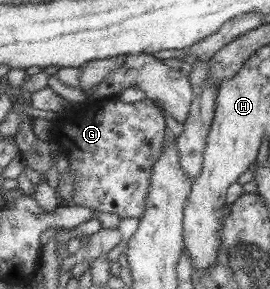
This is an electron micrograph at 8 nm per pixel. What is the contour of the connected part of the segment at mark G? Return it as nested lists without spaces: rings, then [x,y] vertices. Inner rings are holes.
[[[119,97],[107,100],[88,100],[74,106],[69,118],[52,122],[52,137],[69,161],[68,169],[76,183],[73,205],[89,208],[91,211],[117,214],[120,220],[141,218],[148,208],[147,192],[151,184],[153,166],[164,151],[164,140],[168,134],[163,108],[155,106],[153,100],[123,102]]]

